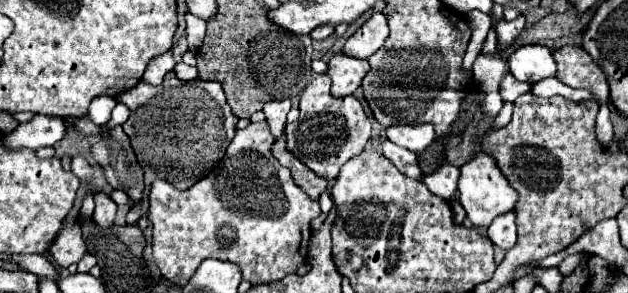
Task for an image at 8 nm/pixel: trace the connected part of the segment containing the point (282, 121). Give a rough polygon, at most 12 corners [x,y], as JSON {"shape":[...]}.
{"shape":[[290,100],[266,102],[264,114],[270,132],[278,138],[286,126]]}

